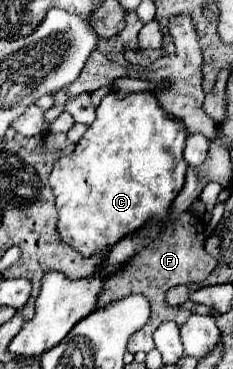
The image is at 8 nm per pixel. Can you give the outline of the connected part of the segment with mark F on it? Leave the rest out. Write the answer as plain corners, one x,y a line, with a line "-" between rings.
188,211
182,213
180,219
176,219
172,225
168,225
166,231
160,233
160,237
156,237
144,251
140,251
138,257
134,257
134,261
130,261
122,273
112,275
106,281
104,291
100,295
100,301
98,301
98,307
106,307
114,301
114,287
122,287
122,295
128,295
128,293
146,295
150,305
152,305
152,313
150,313
148,323
128,339
128,351
130,353
136,353
136,351
148,353
150,349
154,349
152,335
160,323
174,321
178,325
184,325
184,321
192,315
192,311
188,311
188,309
170,307
166,303
164,295
170,287
176,287
182,283
204,281
212,273
212,269
216,267
216,261
212,261
212,257
204,251
204,241
206,241
204,231
206,229
194,229
194,215
192,213
188,213

